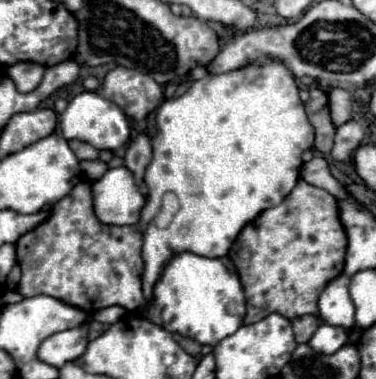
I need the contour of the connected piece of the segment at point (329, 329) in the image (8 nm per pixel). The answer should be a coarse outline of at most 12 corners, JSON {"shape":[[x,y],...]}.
{"shape":[[321,324],[309,346],[319,354],[349,342],[345,328]]}

